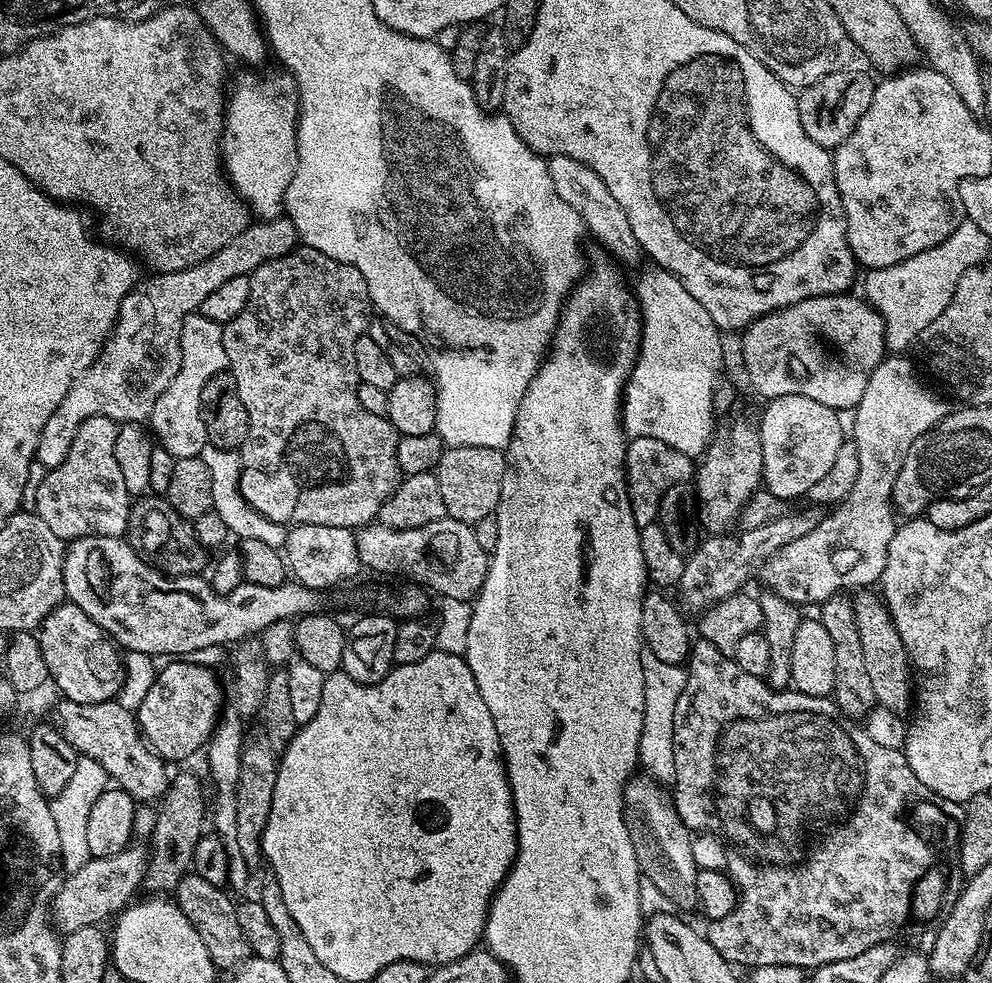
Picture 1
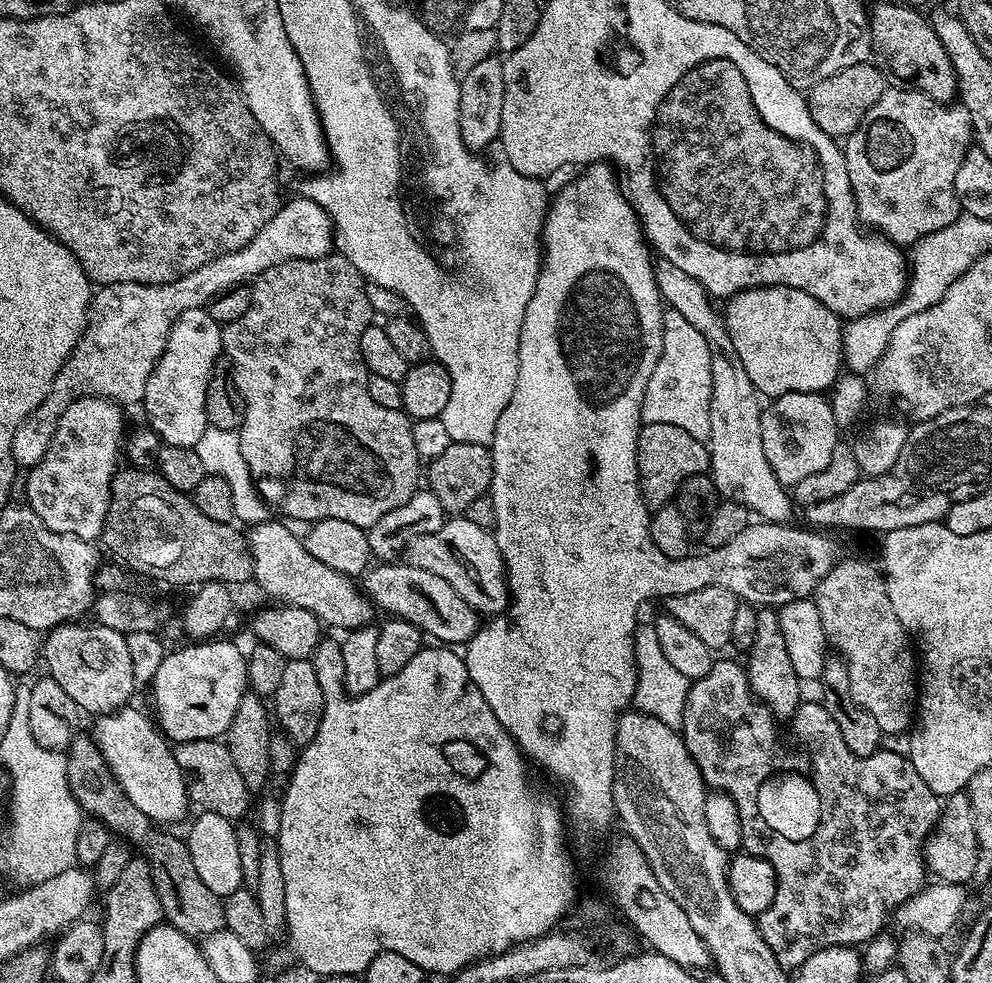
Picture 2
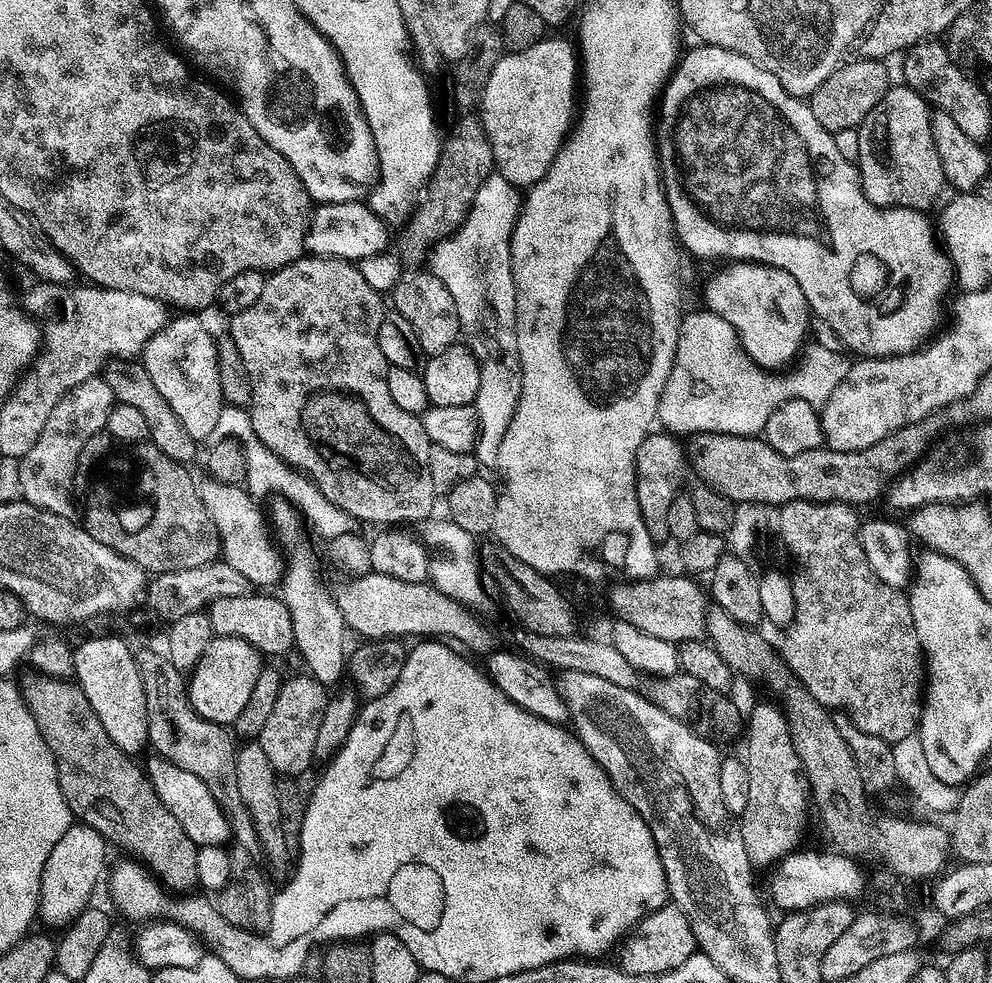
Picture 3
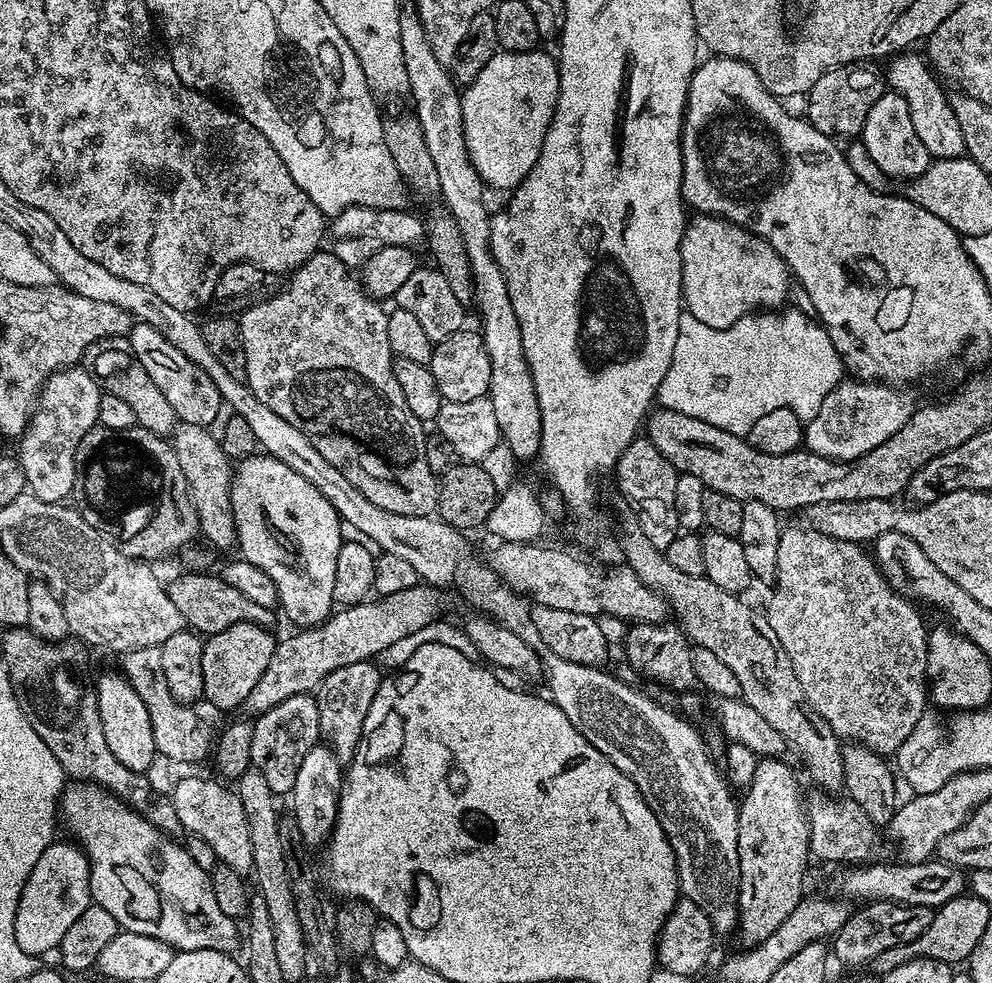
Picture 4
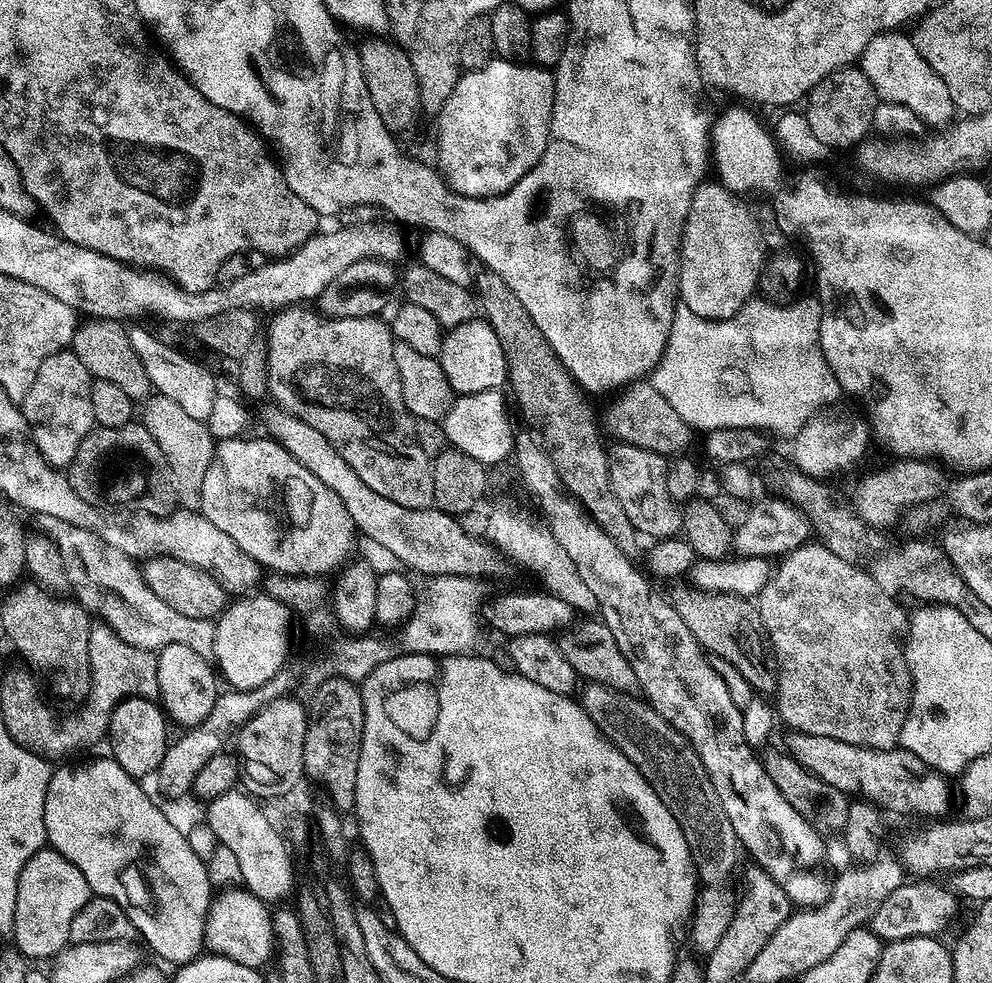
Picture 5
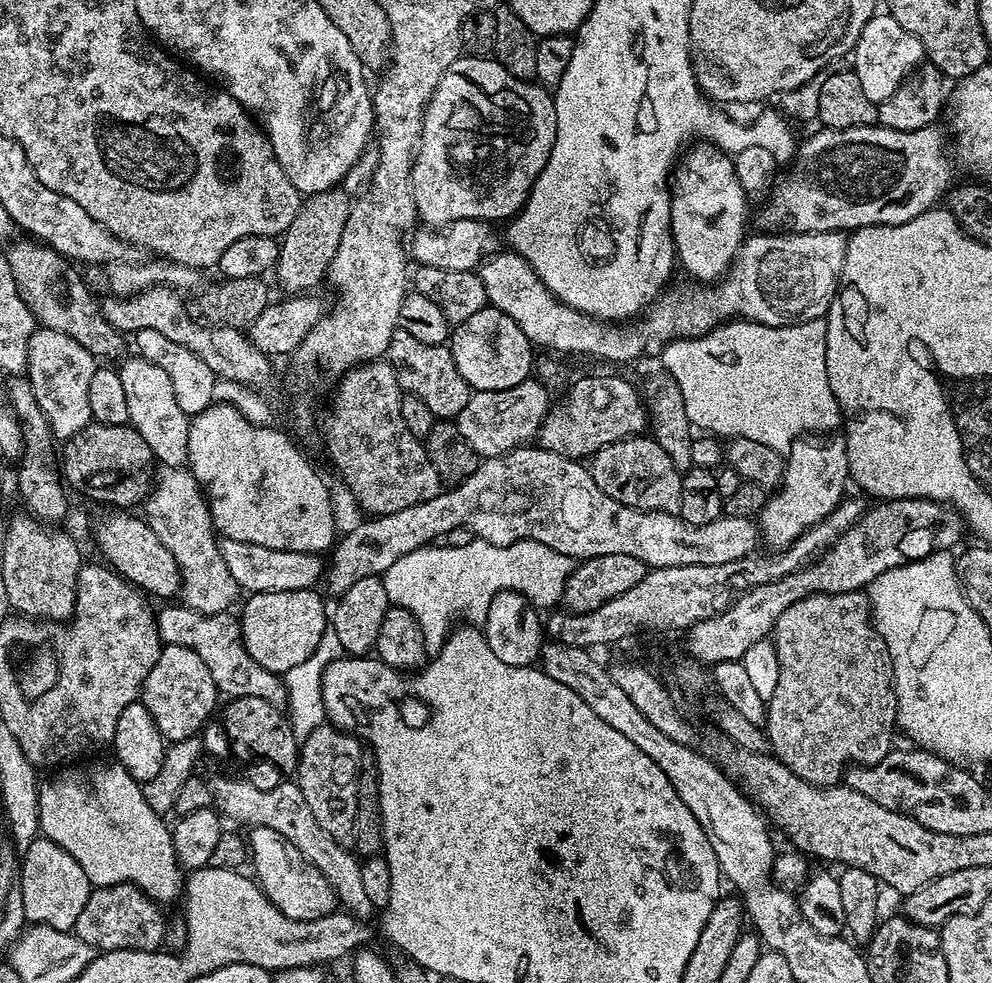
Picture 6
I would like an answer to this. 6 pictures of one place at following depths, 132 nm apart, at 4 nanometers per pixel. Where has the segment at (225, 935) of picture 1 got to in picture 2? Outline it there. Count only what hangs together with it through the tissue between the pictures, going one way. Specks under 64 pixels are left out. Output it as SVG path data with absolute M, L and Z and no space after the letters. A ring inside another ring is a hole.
M73 735L66 749L66 759L72 796L80 803L81 809L91 819L99 820L100 823L105 824L109 832L123 838L128 844L136 848L137 846L140 847L144 851L141 853L143 859L147 860L148 865L152 868L154 886L156 887L158 898L162 902L164 920L171 927L177 928L179 932L185 932L185 934L193 938L203 938L221 931L224 928L224 901L218 894L214 894L214 890L210 890L204 885L202 878L198 878L198 869L194 867L194 861L190 858L190 850L187 843L181 837L179 840L178 837L171 836L168 833L171 831L161 830L159 827L154 826L154 821L146 818L146 814L142 814L142 810L138 810L138 806L134 806L134 802L130 802L130 798L126 798L122 786L116 781L110 766L105 762L104 755L101 754L95 739L91 735Z

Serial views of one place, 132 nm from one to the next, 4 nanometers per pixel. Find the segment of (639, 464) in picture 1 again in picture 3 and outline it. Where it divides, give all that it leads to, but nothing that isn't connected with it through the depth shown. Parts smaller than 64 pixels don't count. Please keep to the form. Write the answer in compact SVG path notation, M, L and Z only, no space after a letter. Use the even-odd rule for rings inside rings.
M653 430L638 446L636 455L636 493L638 504L652 539L657 542L669 539L666 526L666 513L670 510L670 502L681 495L684 479L690 476L690 456L685 445L680 445L675 435L664 430Z

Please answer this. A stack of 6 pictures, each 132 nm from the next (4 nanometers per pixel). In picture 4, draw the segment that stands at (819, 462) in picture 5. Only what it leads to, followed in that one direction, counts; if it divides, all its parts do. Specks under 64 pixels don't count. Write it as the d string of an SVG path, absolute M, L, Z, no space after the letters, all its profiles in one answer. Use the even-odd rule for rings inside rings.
M845 378L837 388L830 390L830 394L826 394L822 410L818 410L813 420L807 421L803 447L814 454L822 454L822 458L853 460L898 434L917 407L917 401L912 401L908 390L901 391L899 387L883 382Z

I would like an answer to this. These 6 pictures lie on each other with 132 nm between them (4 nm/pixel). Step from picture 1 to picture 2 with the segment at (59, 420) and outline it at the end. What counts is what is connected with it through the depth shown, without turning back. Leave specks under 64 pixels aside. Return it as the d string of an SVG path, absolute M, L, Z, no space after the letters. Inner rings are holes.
M297 198L287 204L288 201L277 208L274 218L270 218L270 222L266 222L266 226L254 236L249 244L242 246L242 250L234 250L230 254L219 256L214 262L208 262L206 266L200 266L198 270L194 270L174 282L103 285L93 295L88 324L84 327L84 332L80 335L80 340L74 346L74 350L66 358L62 370L58 370L46 398L42 398L40 405L24 419L22 426L18 426L18 430L14 434L12 453L17 465L21 469L27 470L33 468L44 457L50 446L50 438L58 426L58 418L62 418L62 410L66 410L66 406L70 406L70 402L74 402L78 398L101 396L110 398L115 404L121 406L139 405L146 394L146 382L154 370L156 360L162 354L162 350L166 350L166 342L170 338L170 330L174 326L178 314L182 314L186 310L205 307L208 300L214 298L214 294L218 294L230 286L255 281L257 276L270 270L270 266L278 266L282 262L291 260L317 260L329 255L334 248L334 229L332 218L326 214L326 210L318 207L313 200L303 198Z

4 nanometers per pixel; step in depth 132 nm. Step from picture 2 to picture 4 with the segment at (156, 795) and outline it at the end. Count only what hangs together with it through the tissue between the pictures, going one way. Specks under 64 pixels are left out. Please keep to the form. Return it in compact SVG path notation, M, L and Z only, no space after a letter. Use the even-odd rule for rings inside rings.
M184 776L177 782L176 789L171 789L172 805L174 810L178 810L180 827L185 833L201 836L210 846L210 850L214 850L219 863L230 866L230 870L241 874L251 873L250 830L248 819L242 810L242 802L227 783L216 780Z

